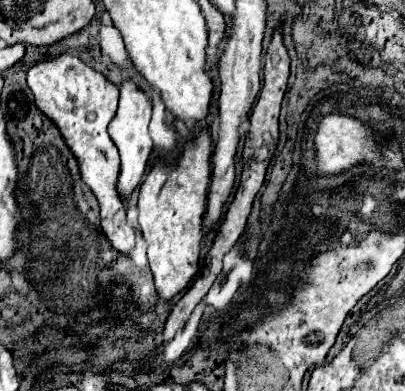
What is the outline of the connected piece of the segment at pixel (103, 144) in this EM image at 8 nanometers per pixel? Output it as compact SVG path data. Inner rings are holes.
M58 55L28 69L28 87L36 97L36 107L48 115L60 129L66 145L80 163L82 181L96 193L102 209L102 231L112 249L124 257L132 255L134 231L126 223L126 209L116 193L116 179L120 171L118 149L108 135L108 125L118 109L120 89L112 85L102 73L86 65L74 55ZM108 99L108 111L102 111Z

